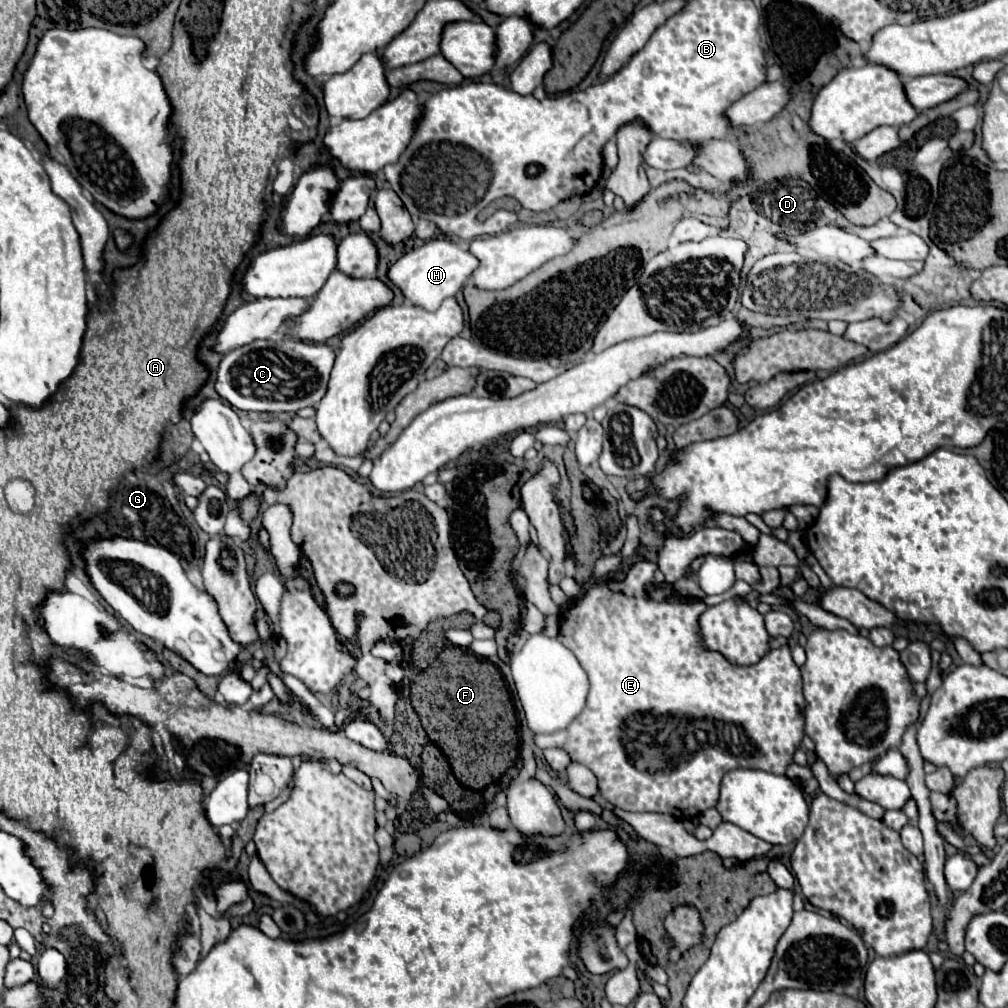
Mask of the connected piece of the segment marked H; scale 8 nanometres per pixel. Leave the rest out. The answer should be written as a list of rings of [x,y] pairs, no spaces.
[[[434,238],[410,250],[402,258],[398,258],[388,268],[386,274],[392,286],[400,288],[402,296],[408,302],[424,310],[436,310],[444,298],[450,298],[462,290],[462,286],[466,284],[470,274],[476,270],[476,266],[478,266],[478,260],[466,248],[458,248],[452,240],[446,240],[446,238]]]

